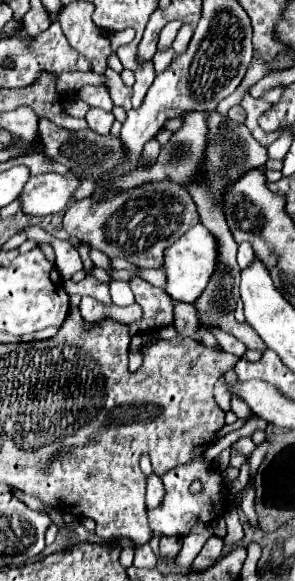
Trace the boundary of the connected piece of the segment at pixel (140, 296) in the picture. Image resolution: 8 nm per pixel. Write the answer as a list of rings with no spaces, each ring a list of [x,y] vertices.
[[[140,278],[130,280],[130,288],[136,296],[136,304],[142,306],[142,318],[138,322],[128,324],[130,336],[174,324],[174,302],[166,296],[162,288],[154,288]]]

